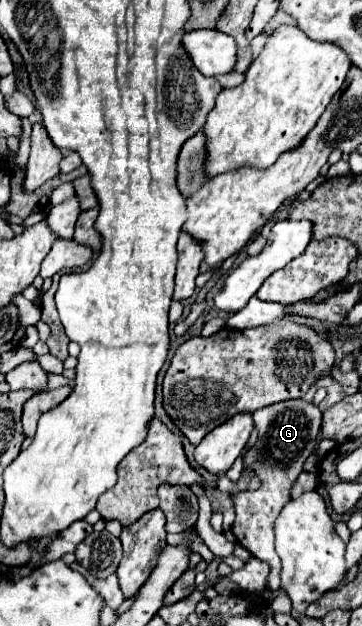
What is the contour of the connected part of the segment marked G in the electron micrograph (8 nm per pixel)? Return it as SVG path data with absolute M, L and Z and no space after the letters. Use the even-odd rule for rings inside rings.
M295 399L295 401L285 401L285 403L277 403L273 407L255 411L253 421L255 421L255 429L257 429L257 443L255 443L255 447L249 447L243 453L243 467L251 469L255 473L255 477L259 477L261 485L255 491L233 491L229 495L233 501L233 509L237 513L231 531L241 547L245 547L253 557L269 563L271 575L267 577L267 589L277 591L281 587L279 585L281 561L277 559L277 553L273 547L273 539L275 539L273 523L275 523L279 511L291 499L291 487L297 481L299 473L303 471L307 457L313 451L317 451L317 439L319 439L319 429L321 429L321 411L313 403Z

